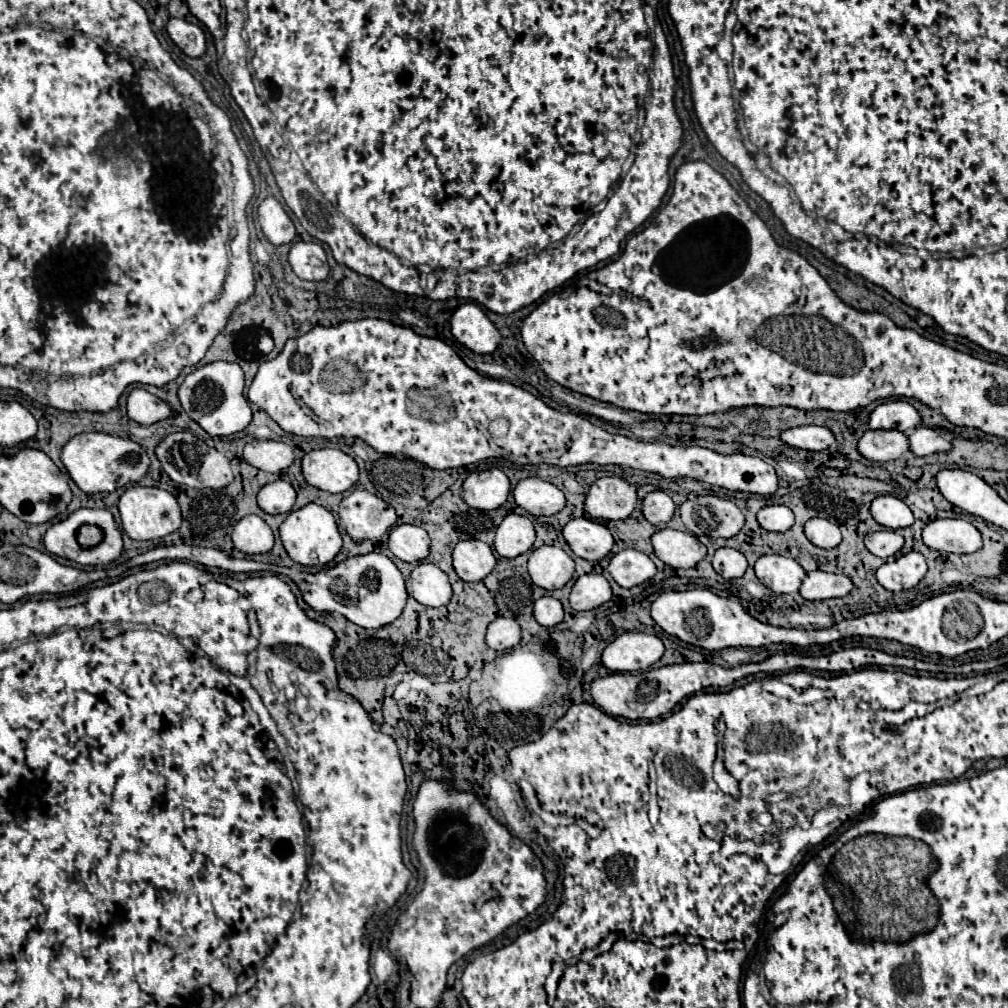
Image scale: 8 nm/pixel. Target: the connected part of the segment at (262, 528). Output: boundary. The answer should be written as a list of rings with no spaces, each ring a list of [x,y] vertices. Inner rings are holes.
[[[255,514],[239,520],[233,530],[233,544],[243,554],[265,554],[273,548],[273,542],[269,524]]]

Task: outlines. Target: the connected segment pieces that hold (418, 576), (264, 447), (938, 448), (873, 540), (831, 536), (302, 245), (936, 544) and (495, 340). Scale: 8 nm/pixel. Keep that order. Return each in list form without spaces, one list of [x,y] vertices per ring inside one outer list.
[[[421,562],[411,572],[413,598],[423,606],[445,606],[451,600],[451,582],[447,574],[431,562]]]
[[[253,440],[245,446],[243,456],[263,472],[281,472],[293,464],[293,448],[275,440]]]
[[[917,426],[915,432],[907,432],[907,438],[909,438],[909,450],[915,456],[929,456],[951,448],[951,442],[941,438],[939,430],[933,430],[933,428]]]
[[[883,530],[883,532],[873,532],[865,536],[867,550],[879,558],[895,556],[903,548],[903,544],[905,544],[905,538],[895,530]]]
[[[823,518],[809,520],[805,524],[805,534],[817,548],[835,548],[841,544],[839,526],[829,520],[823,520]]]
[[[297,242],[289,250],[289,264],[293,272],[311,282],[325,280],[329,274],[325,250],[315,242]]]
[[[963,518],[929,522],[923,530],[923,542],[945,554],[971,554],[983,546],[979,530]]]
[[[467,302],[455,310],[451,318],[451,332],[457,342],[475,354],[493,354],[501,342],[499,330],[473,302]]]

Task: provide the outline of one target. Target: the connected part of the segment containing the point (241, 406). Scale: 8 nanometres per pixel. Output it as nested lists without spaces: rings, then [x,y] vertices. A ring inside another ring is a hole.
[[[211,362],[195,372],[187,374],[179,386],[179,400],[183,410],[209,434],[209,436],[229,436],[241,432],[251,422],[251,406],[243,394],[245,380],[239,364],[233,362]]]

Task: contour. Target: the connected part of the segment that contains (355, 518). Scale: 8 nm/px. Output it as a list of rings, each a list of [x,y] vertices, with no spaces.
[[[353,490],[339,504],[339,520],[345,532],[361,542],[377,540],[389,532],[397,522],[397,514],[395,508],[379,496],[367,490]]]

